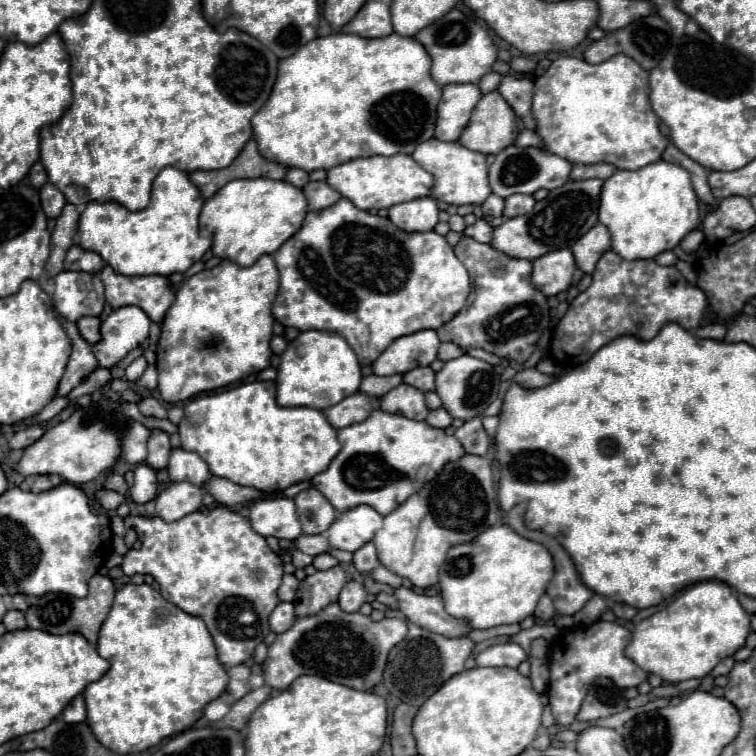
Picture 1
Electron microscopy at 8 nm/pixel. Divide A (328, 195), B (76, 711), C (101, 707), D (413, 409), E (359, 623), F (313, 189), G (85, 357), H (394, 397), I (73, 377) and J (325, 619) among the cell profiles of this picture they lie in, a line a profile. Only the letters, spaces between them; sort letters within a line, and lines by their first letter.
A F
B
C
D H
E J
G I

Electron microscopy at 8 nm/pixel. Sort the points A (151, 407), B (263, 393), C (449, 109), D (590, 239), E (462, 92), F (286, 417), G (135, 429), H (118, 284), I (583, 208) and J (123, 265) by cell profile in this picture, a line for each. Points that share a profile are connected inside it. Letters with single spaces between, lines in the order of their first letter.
A
B F
C E
D
G
H
I
J

